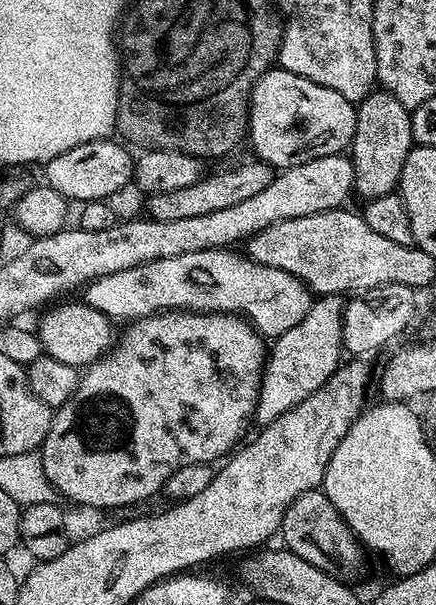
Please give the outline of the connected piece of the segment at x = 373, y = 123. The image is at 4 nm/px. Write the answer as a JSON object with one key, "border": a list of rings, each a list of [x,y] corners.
{"border":[[[377,88],[365,96],[356,106],[356,135],[350,143],[352,167],[356,173],[355,193],[360,193],[364,200],[393,193],[399,187],[402,168],[413,145],[412,115],[408,109],[398,104],[398,100],[394,100],[394,96],[390,96],[382,88]]]}

